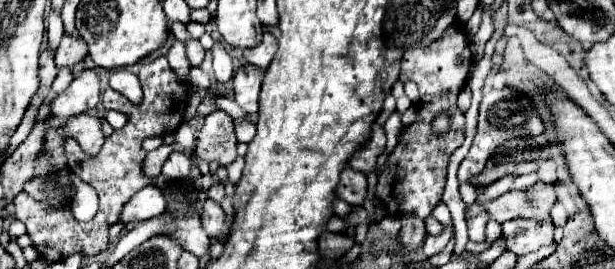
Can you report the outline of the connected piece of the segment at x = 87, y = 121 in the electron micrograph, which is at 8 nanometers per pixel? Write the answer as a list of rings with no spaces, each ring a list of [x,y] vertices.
[[[74,116],[68,120],[64,126],[64,136],[72,136],[78,140],[78,144],[92,144],[92,158],[100,152],[100,146],[104,144],[104,134],[102,134],[102,124],[98,116]]]

